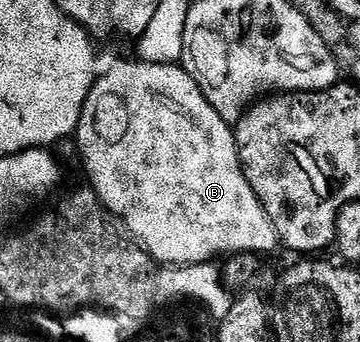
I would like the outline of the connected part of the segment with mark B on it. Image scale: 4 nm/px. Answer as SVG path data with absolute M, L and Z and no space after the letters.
M119 62L107 71L100 73L95 80L95 87L89 92L85 100L85 108L81 112L77 139L79 150L83 153L83 166L91 177L90 189L95 191L100 202L127 227L127 233L155 259L156 263L166 264L168 267L193 266L203 263L214 263L217 258L234 256L237 254L271 254L280 249L281 243L277 236L277 228L273 228L273 220L269 220L269 212L257 200L249 180L245 180L245 172L239 163L239 149L235 143L234 129L221 116L217 116L215 109L205 100L201 88L191 75L179 64L165 62Z

